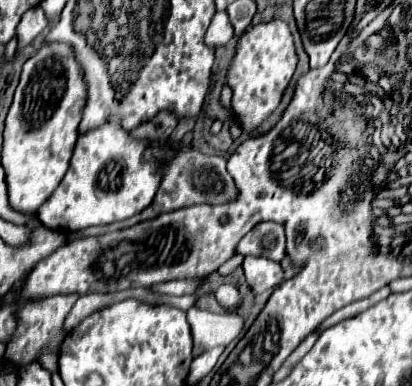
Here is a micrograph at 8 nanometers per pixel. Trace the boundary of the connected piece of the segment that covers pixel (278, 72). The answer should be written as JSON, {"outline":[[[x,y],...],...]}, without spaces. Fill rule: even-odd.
{"outline":[[[283,20],[259,22],[239,36],[235,56],[227,72],[227,84],[233,88],[233,110],[241,118],[243,130],[255,130],[281,104],[285,88],[295,74],[297,62],[299,58],[295,52],[293,34]]]}

